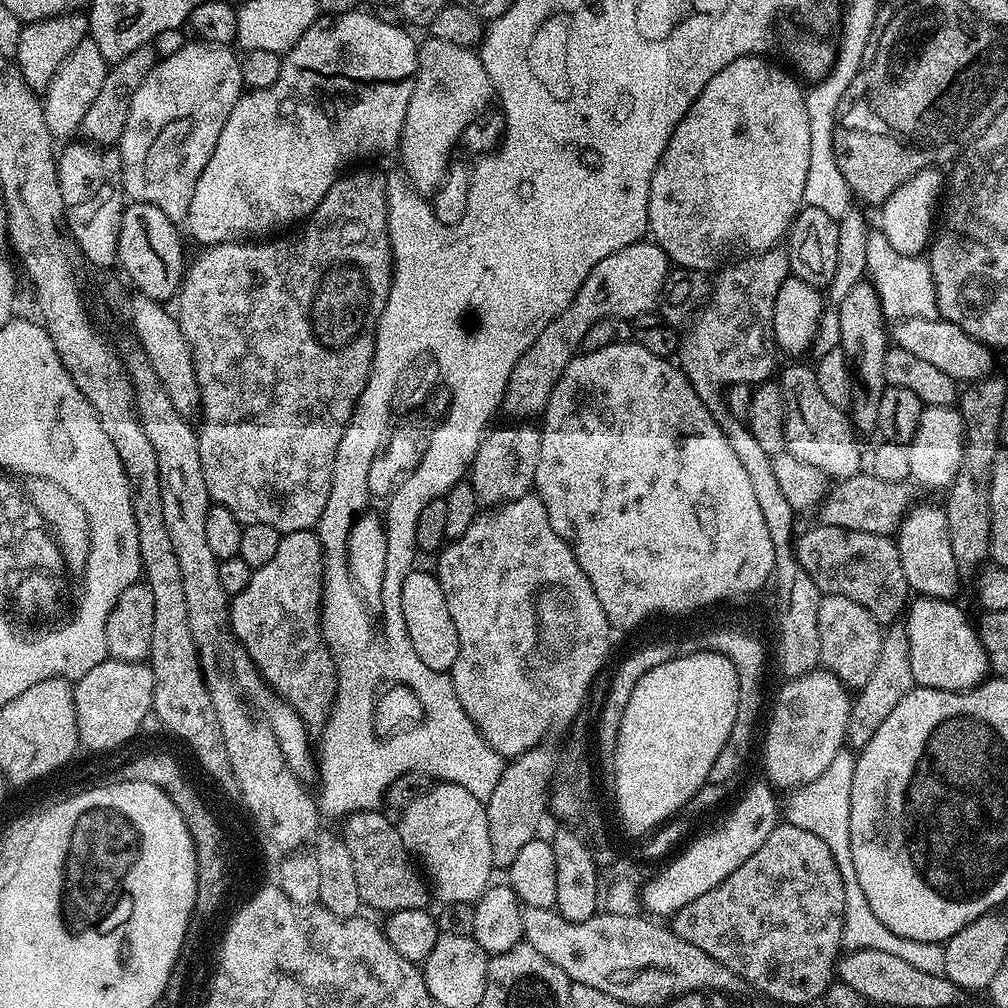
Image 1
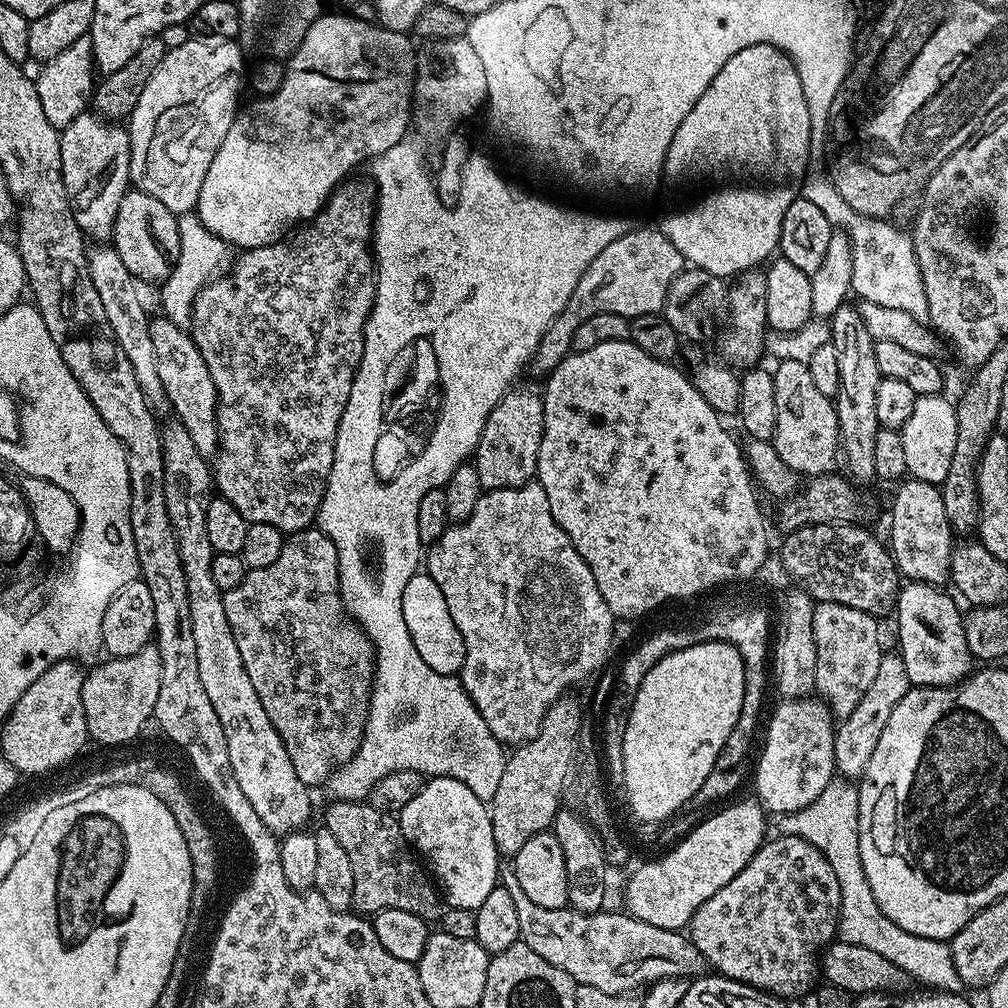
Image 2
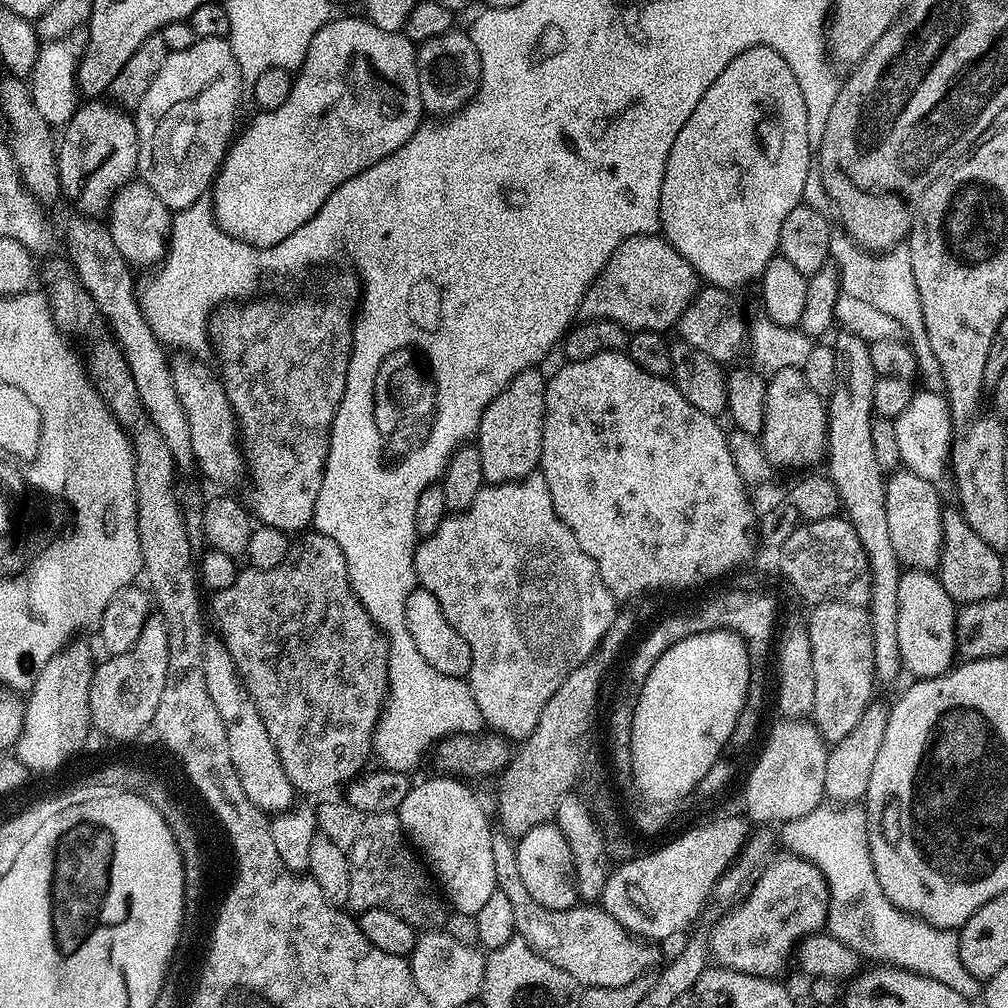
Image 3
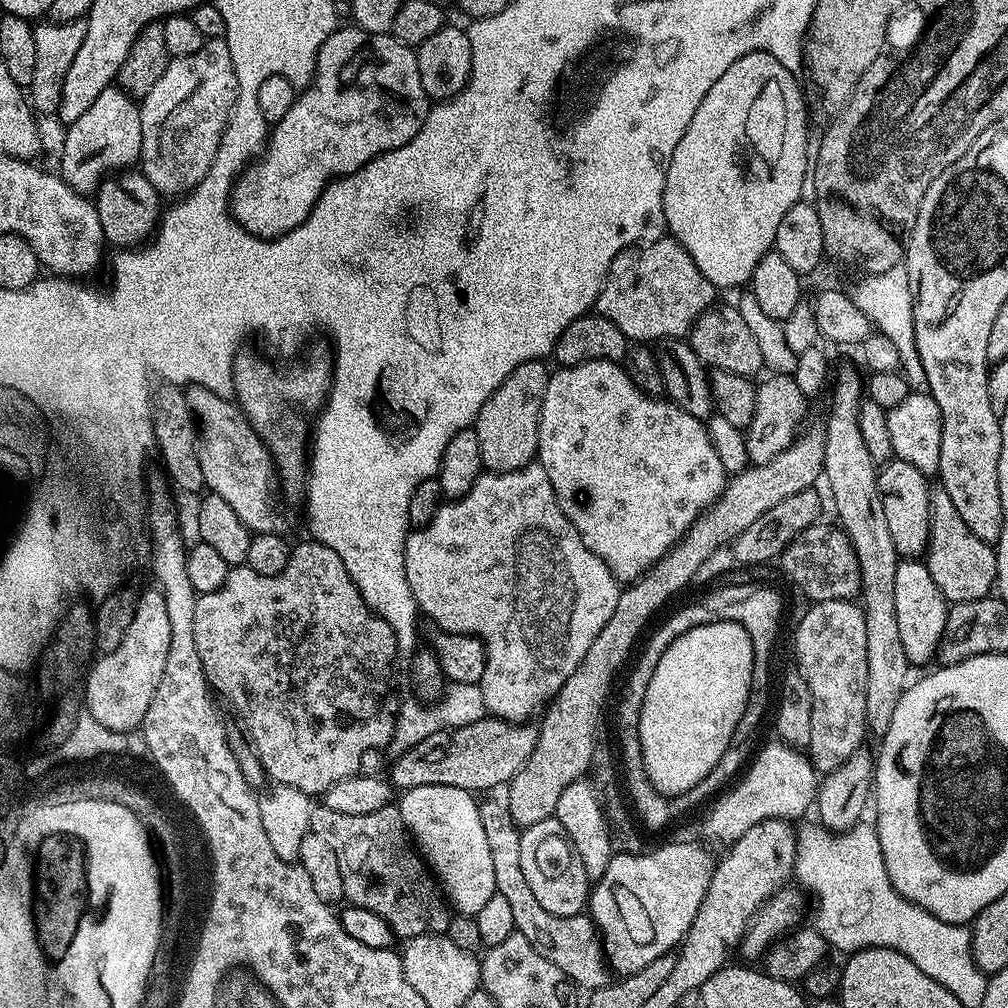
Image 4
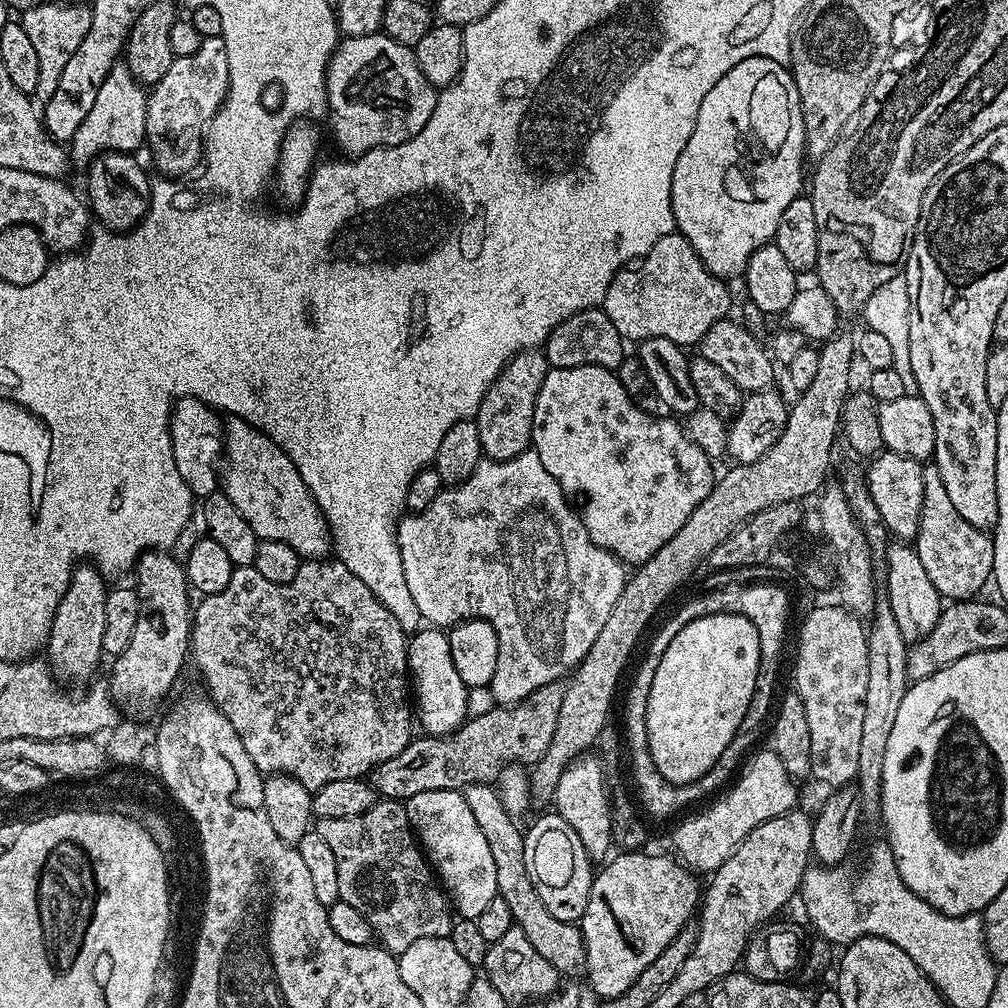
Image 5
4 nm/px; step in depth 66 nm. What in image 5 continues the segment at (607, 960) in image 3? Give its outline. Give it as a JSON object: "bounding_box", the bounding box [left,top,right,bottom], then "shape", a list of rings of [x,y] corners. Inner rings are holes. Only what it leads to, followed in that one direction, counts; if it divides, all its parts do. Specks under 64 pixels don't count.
{"bounding_box":[463,784,586,974],"shape":[[[469,784],[463,789],[466,806],[470,806],[474,819],[490,845],[490,854],[494,858],[494,871],[498,873],[498,894],[506,898],[510,905],[510,914],[515,927],[530,938],[530,946],[550,962],[562,974],[581,971],[584,968],[586,950],[584,949],[584,935],[580,932],[579,923],[570,920],[559,920],[542,906],[542,898],[534,890],[530,882],[530,873],[526,871],[526,854],[524,853],[524,832],[517,821],[503,806],[497,789],[492,784]]]}

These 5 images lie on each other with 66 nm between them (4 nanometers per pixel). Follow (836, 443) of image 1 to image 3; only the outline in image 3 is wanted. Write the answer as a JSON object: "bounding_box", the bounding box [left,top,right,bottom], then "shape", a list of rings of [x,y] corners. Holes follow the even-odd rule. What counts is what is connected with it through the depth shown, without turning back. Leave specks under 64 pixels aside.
{"bounding_box":[758,368,828,468],"shape":[[[799,368],[771,373],[766,390],[766,414],[758,437],[768,461],[792,468],[795,464],[816,464],[825,459],[828,446],[828,410],[825,401],[810,386]]]}

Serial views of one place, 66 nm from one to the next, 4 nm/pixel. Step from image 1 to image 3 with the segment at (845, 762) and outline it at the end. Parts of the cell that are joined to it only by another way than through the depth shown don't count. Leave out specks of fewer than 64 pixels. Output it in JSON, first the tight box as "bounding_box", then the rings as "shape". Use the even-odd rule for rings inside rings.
{"bounding_box":[778,803,981,998],"shape":[[[859,803],[845,804],[843,806],[821,806],[810,810],[810,814],[806,814],[802,818],[794,818],[787,820],[785,824],[779,825],[778,840],[787,851],[795,853],[796,856],[806,858],[814,866],[818,866],[818,870],[822,870],[822,874],[828,883],[828,922],[826,925],[827,931],[834,938],[838,938],[838,942],[842,942],[846,946],[853,948],[856,953],[862,957],[870,959],[872,962],[879,962],[884,966],[894,968],[904,968],[908,972],[914,974],[922,974],[926,978],[934,978],[934,982],[942,982],[942,986],[950,986],[950,990],[955,990],[958,994],[969,998],[976,998],[981,995],[981,981],[974,978],[974,974],[970,974],[970,970],[966,970],[966,966],[962,966],[962,954],[958,954],[959,935],[955,931],[947,928],[936,928],[932,924],[926,923],[925,920],[920,920],[917,916],[912,916],[908,912],[903,912],[898,906],[894,906],[894,902],[890,902],[890,898],[886,898],[886,894],[882,894],[882,886],[878,882],[878,874],[874,870],[874,862],[870,856],[870,838],[868,837],[868,814],[867,811]]]}

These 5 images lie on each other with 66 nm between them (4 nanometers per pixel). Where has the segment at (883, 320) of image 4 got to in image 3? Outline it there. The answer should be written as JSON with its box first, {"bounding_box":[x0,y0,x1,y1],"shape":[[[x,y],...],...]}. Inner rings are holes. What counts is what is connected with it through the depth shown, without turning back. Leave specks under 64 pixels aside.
{"bounding_box":[828,230,943,393],"shape":[[[840,230],[833,231],[828,251],[836,270],[840,273],[842,291],[853,298],[859,298],[861,302],[867,302],[869,306],[882,310],[882,314],[890,314],[890,318],[900,323],[906,336],[908,332],[907,339],[910,341],[912,353],[916,355],[919,375],[921,377],[924,375],[923,387],[943,393],[942,370],[938,366],[938,358],[934,358],[930,350],[930,342],[922,318],[922,302],[918,294],[918,286],[914,286],[914,270],[910,266],[908,255],[901,255],[900,260],[884,260],[888,258],[881,258],[869,252],[867,248],[860,247],[851,236]]]}

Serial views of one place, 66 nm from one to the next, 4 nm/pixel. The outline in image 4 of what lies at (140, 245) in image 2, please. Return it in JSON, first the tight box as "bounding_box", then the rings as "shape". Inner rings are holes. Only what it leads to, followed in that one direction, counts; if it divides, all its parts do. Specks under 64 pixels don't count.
{"bounding_box":[94,170,162,249],"shape":[[[124,170],[100,183],[94,193],[98,218],[102,222],[104,239],[117,249],[135,248],[155,233],[162,215],[162,197],[154,185],[139,170]]]}

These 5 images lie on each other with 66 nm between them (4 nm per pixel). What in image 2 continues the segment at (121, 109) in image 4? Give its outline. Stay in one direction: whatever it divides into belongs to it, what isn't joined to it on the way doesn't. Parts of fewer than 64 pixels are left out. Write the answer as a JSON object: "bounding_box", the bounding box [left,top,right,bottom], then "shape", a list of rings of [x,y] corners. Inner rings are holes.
{"bounding_box":[60,110,130,242],"shape":[[[85,110],[60,132],[60,149],[62,178],[66,182],[66,194],[72,201],[74,222],[85,237],[92,239],[93,236],[96,242],[111,241],[118,206],[130,191],[130,138],[127,127]]]}

